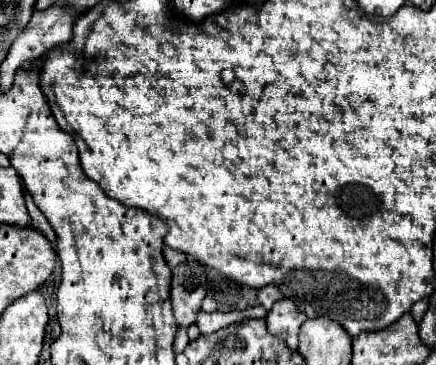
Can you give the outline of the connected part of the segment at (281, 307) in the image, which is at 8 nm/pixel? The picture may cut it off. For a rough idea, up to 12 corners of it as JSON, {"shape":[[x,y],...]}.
{"shape":[[290,299],[266,315],[270,335],[298,349],[306,315]]}

